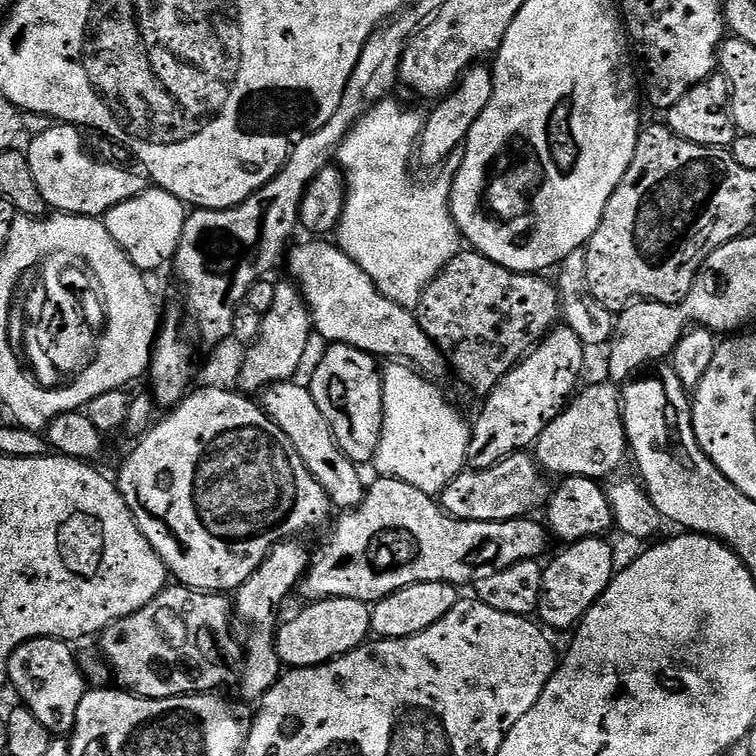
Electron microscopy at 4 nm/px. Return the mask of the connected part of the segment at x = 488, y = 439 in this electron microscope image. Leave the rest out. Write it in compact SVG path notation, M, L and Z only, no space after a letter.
M557 326L537 344L510 374L498 382L493 392L483 397L476 421L471 421L472 437L468 447L469 469L481 472L515 452L531 449L554 417L563 412L577 391L576 383L584 372L584 343L566 326Z

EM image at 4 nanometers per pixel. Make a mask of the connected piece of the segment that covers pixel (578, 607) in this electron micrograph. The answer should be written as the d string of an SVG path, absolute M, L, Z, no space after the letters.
M598 536L574 542L561 547L561 552L552 561L544 564L538 620L545 629L575 629L610 586L613 576L618 571L618 563L616 564L616 556L608 542L607 539Z

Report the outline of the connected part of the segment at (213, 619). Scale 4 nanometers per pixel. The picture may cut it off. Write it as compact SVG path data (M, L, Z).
M169 586L146 606L142 606L142 610L105 628L99 633L98 641L109 666L121 680L119 683L137 696L161 700L185 694L212 694L228 680L228 668L224 664L232 664L235 660L237 663L242 652L241 645L232 641L232 620L234 624L234 604L227 595Z

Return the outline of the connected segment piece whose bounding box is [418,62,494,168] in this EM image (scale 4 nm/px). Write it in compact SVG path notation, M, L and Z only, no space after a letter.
M477 62L460 77L459 84L439 101L440 104L429 116L422 120L420 139L418 141L418 160L428 168L436 168L444 164L452 155L461 151L467 141L470 130L478 118L482 118L482 110L490 106L490 98L494 94L494 78L491 67L487 63Z

